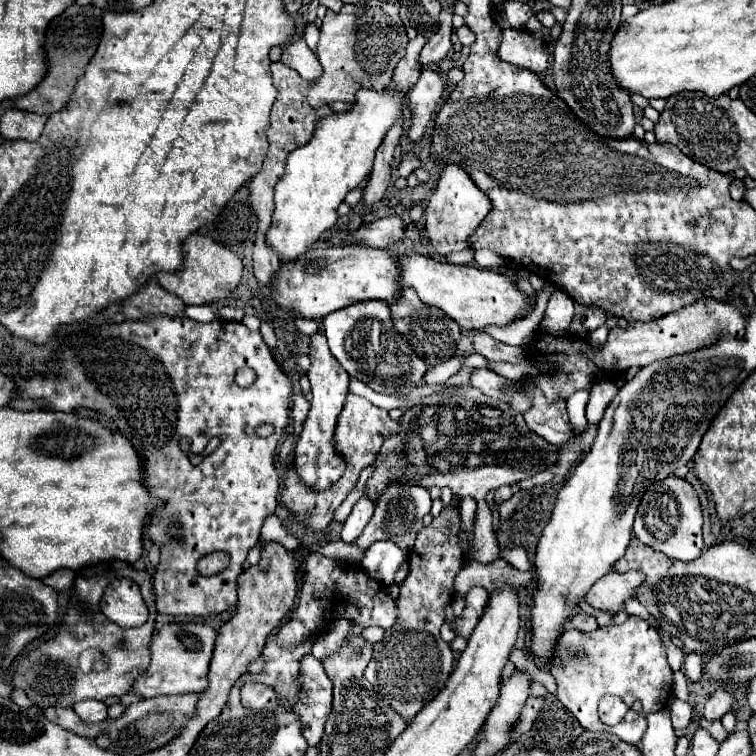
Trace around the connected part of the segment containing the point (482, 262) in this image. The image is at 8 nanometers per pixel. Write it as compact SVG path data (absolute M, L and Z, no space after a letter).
M474 251L474 261L476 261L476 265L478 267L482 267L482 269L500 269L500 267L504 267L504 259L502 257L498 257L496 253L492 253L492 251Z

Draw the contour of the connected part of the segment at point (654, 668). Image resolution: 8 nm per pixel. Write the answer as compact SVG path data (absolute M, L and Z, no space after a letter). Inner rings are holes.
M630 615L622 625L598 627L590 633L566 629L554 645L548 671L556 679L560 703L572 711L584 729L606 729L632 745L640 743L648 725L648 715L666 707L672 691L672 669L666 661L662 635L646 619L634 615ZM604 695L618 695L628 705L626 717L616 727L602 727L598 717L596 707ZM636 701L640 701L640 709L636 709Z

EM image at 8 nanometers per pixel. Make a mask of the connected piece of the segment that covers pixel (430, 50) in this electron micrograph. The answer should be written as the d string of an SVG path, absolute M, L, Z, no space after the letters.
M444 7L440 11L440 27L432 35L432 39L428 39L428 43L424 45L424 49L420 53L422 67L434 65L434 63L442 61L450 53L450 49L452 49L452 41L450 41L450 35L452 35L452 15L454 15L452 7Z

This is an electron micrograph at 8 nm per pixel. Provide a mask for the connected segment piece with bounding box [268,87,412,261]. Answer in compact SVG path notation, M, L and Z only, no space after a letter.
M360 87L354 105L344 113L332 113L316 121L310 143L292 151L286 159L286 171L274 187L274 213L268 229L268 245L276 249L282 261L294 261L328 231L338 219L338 205L346 193L360 187L370 175L376 149L388 129L402 123L404 131L412 122L404 119L404 95L396 87L374 91Z

